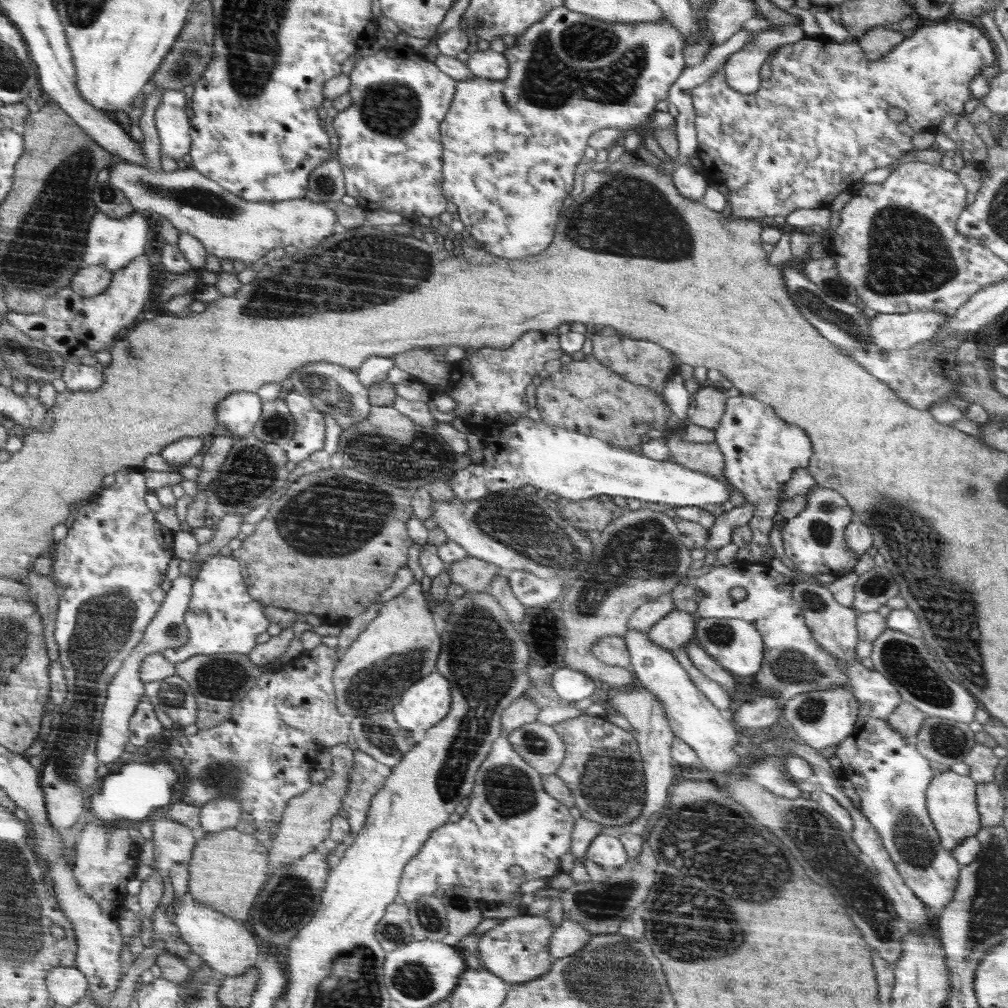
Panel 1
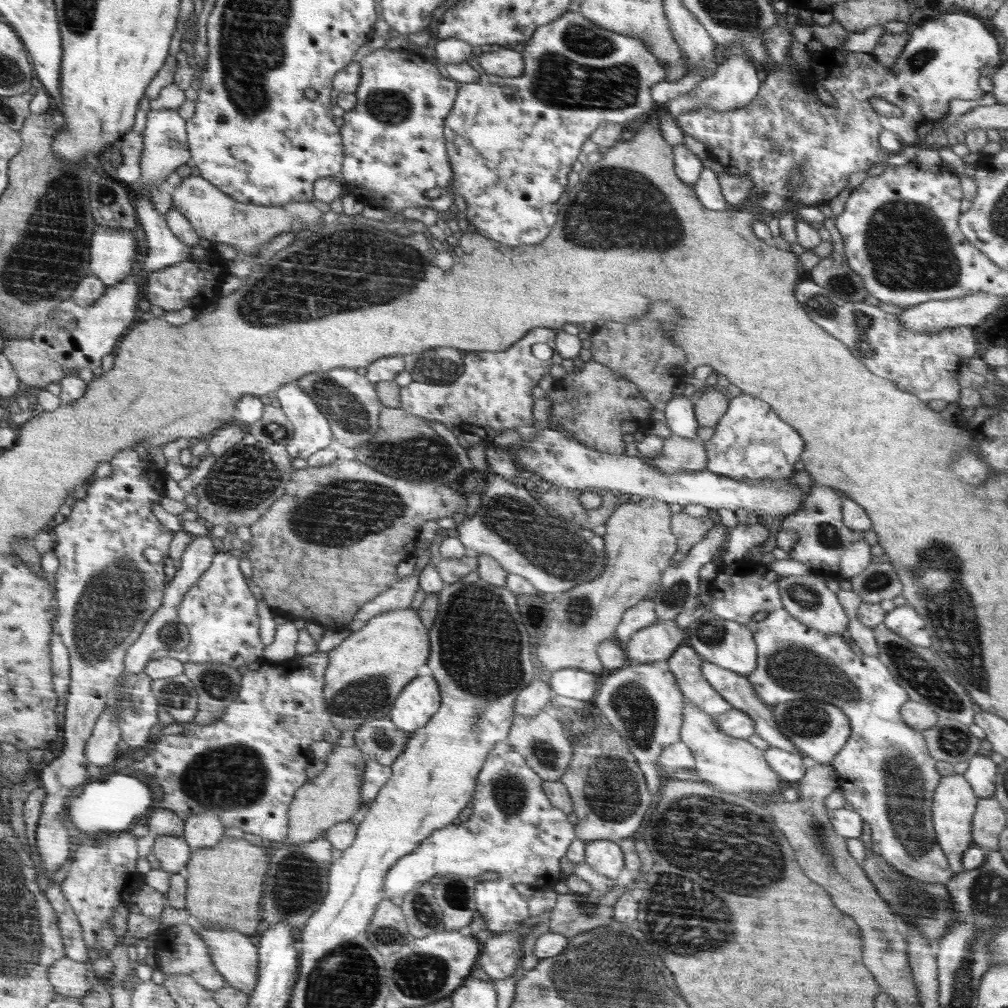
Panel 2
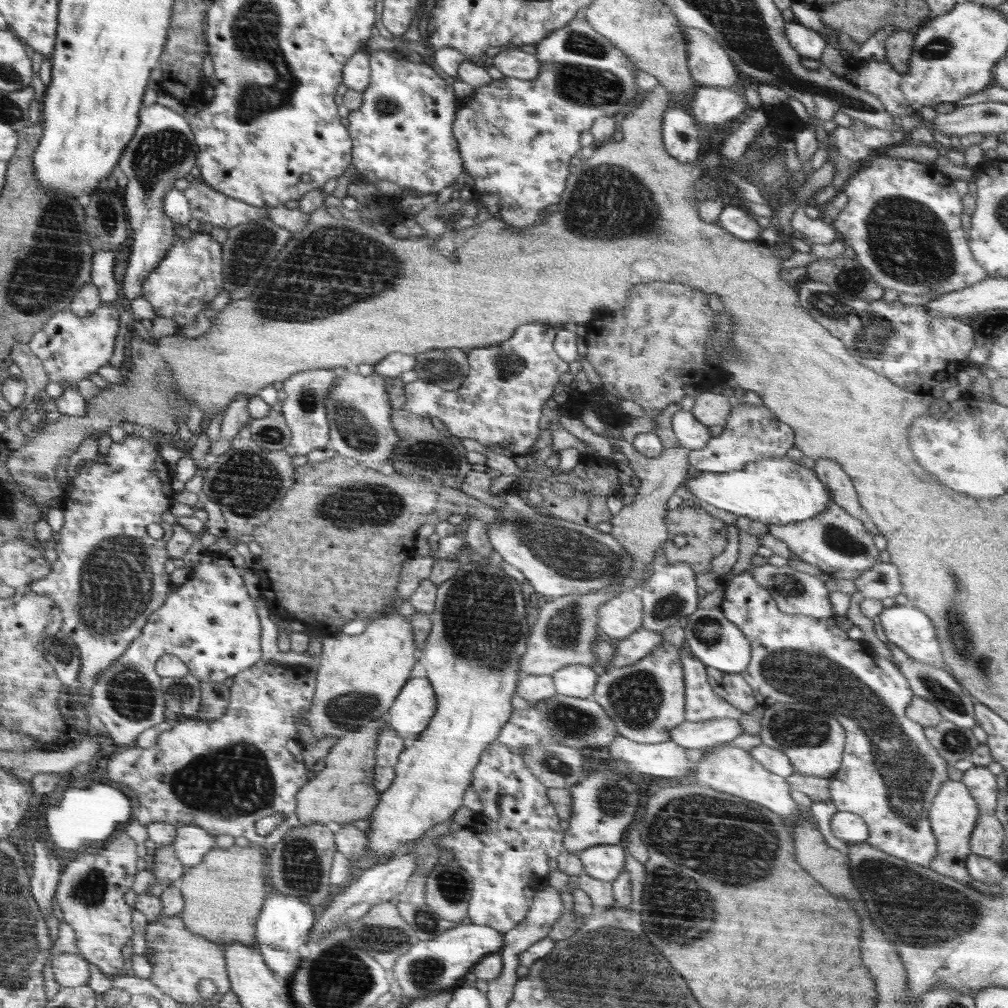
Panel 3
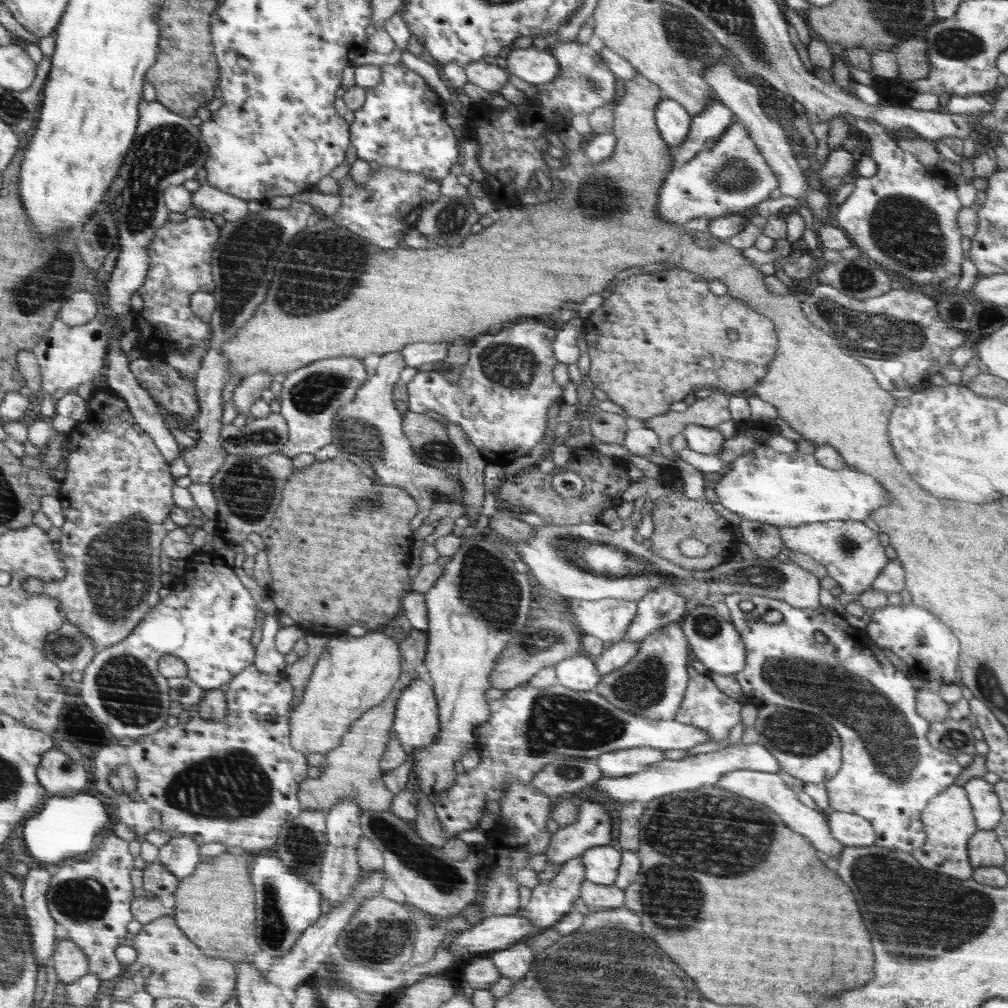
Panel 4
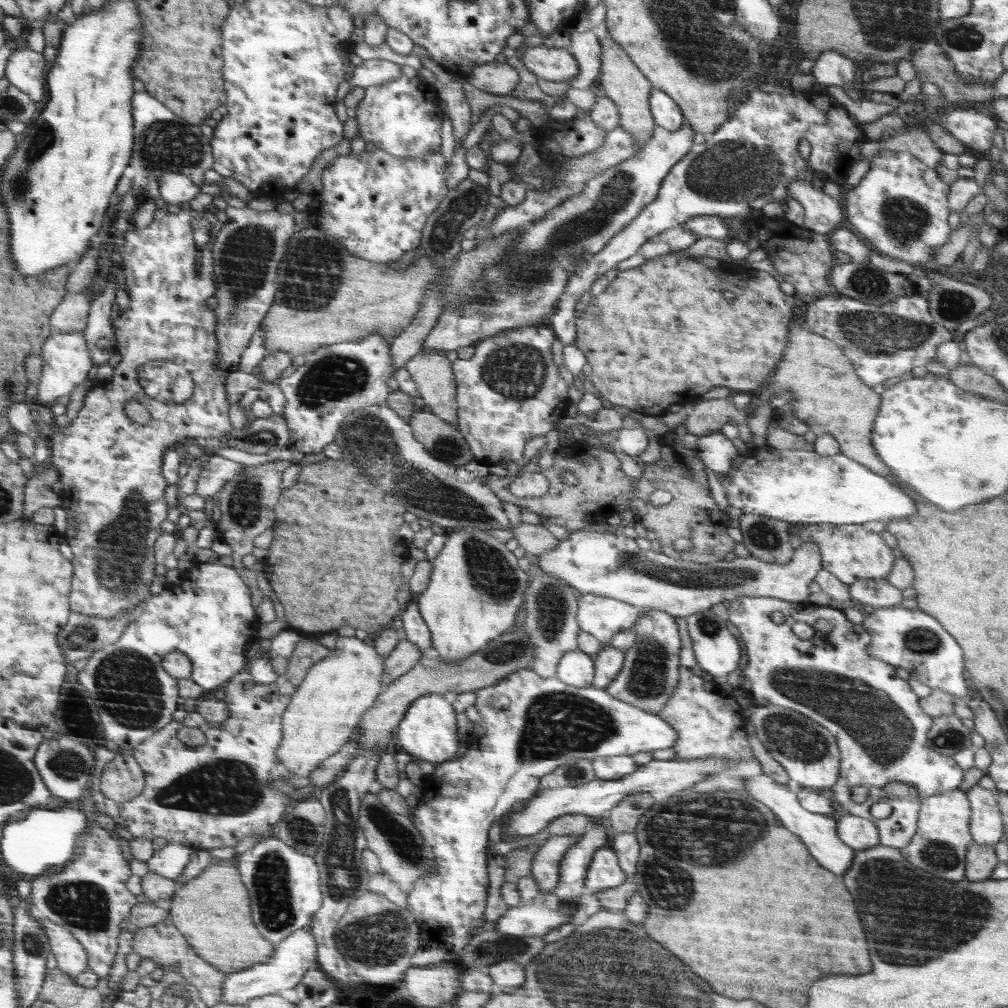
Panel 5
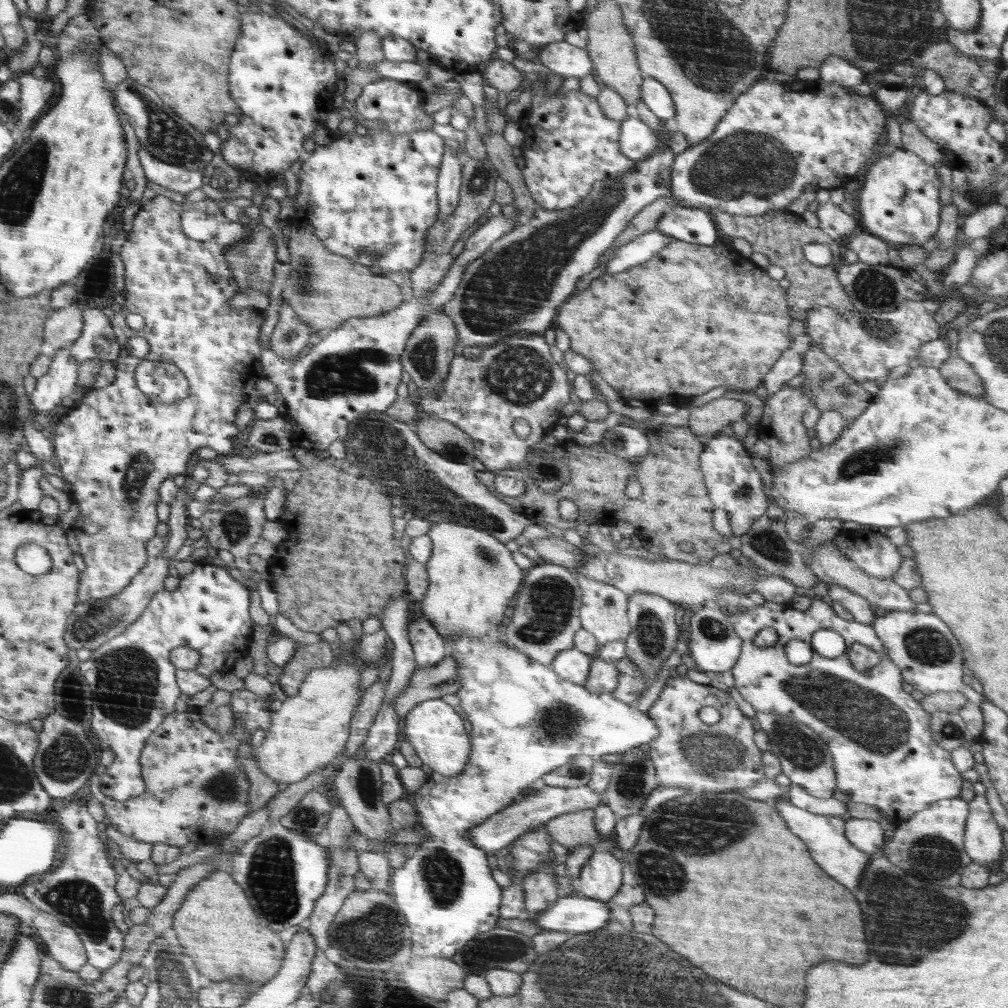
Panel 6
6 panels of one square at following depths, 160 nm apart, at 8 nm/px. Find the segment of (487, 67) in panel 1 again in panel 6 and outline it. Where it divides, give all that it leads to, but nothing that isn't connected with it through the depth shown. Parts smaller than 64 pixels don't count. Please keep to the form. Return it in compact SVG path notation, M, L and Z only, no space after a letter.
M566 41L554 42L540 50L539 63L564 79L582 79L593 74L593 60L586 47L574 46Z

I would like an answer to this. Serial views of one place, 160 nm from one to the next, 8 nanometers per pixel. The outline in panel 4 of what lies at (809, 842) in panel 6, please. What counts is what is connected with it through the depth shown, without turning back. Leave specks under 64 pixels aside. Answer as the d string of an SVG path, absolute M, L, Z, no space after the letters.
M735 770L732 772L726 772L722 774L720 780L716 781L716 786L720 788L726 788L730 792L736 792L744 798L750 798L750 800L758 800L762 804L766 804L768 808L771 808L778 814L781 820L784 820L784 825L788 826L797 832L803 834L808 840L810 840L812 846L820 852L830 858L830 860L838 861L839 854L845 847L841 842L838 842L830 832L827 824L827 816L824 813L818 812L813 808L808 808L805 804L802 804L797 799L797 793L794 792L783 780L781 773L760 772L753 770Z

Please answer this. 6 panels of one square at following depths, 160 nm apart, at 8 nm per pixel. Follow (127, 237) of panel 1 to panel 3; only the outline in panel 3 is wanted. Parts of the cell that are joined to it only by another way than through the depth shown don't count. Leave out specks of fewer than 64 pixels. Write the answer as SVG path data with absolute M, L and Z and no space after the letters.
M117 251L95 252L92 264L92 284L98 287L101 295L101 304L109 305L118 300L118 282L114 278L114 258Z

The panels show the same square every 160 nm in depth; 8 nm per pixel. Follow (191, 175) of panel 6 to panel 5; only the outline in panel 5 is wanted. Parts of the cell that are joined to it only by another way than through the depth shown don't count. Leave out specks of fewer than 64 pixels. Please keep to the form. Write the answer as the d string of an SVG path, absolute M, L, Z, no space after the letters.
M166 172L160 180L159 194L168 206L179 206L200 194L200 188L185 174Z

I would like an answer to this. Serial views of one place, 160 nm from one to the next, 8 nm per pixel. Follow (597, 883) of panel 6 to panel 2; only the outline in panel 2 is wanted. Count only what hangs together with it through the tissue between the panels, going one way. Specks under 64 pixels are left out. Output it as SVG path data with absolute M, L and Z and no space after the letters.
M588 841L585 844L585 863L597 873L616 879L625 867L620 843L614 841Z

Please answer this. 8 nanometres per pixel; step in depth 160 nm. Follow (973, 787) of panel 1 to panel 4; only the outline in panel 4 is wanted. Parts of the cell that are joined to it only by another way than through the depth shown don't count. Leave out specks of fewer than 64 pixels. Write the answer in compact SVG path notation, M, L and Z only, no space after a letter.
M954 783L931 798L927 802L921 820L924 832L927 834L926 842L922 848L913 850L910 854L927 869L950 877L970 879L973 866L970 864L967 844L978 827L965 788Z

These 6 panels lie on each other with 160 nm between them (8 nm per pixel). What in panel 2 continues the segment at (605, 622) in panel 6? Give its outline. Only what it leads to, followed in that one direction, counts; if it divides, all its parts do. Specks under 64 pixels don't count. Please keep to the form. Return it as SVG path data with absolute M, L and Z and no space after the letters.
M645 599L630 607L622 617L621 624L617 626L615 640L625 643L635 633L640 632L647 626L653 625L657 621L657 612L650 599Z

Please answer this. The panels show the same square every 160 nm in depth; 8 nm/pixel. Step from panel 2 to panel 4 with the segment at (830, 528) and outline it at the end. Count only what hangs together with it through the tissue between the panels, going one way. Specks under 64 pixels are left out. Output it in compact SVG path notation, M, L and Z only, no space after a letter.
M824 521L798 526L779 527L784 548L822 564L828 577L834 579L844 593L860 594L873 585L882 568L891 560L886 556L878 534L863 521Z

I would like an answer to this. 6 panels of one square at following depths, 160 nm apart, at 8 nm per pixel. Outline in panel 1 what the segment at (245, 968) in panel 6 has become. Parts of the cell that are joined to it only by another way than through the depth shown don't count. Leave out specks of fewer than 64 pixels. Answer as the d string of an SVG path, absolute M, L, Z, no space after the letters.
M229 828L197 838L189 866L189 890L197 903L210 905L222 914L239 921L248 918L248 912L268 880L268 850L254 835Z

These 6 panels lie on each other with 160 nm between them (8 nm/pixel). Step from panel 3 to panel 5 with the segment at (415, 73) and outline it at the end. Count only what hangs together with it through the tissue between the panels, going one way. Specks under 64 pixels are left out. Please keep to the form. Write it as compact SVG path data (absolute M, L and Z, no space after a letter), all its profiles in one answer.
M402 75L395 80L369 87L355 108L358 136L367 146L385 150L396 158L418 158L441 150L444 108L440 108L437 85Z

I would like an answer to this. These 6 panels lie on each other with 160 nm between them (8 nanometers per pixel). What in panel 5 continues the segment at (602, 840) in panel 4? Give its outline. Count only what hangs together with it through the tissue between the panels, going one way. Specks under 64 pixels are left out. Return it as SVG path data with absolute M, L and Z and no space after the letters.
M551 835L542 842L540 848L535 852L531 874L538 883L540 892L556 889L560 884L560 864L565 858L571 846L574 846L582 836Z

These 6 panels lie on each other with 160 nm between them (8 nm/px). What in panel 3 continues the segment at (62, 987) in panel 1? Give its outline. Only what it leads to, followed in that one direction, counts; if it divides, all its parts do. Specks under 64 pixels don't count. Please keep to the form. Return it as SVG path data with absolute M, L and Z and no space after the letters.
M62 953L52 959L54 980L61 987L74 988L87 984L92 977L89 961L81 955Z

